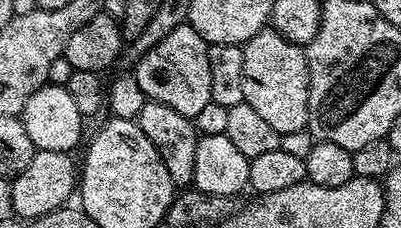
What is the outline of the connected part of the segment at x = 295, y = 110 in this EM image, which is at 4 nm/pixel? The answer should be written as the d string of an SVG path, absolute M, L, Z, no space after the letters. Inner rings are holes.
M260 30L243 44L243 96L275 132L299 132L309 125L309 59L306 51L288 42L278 30Z

